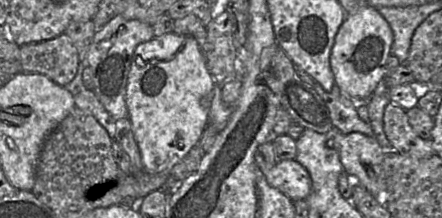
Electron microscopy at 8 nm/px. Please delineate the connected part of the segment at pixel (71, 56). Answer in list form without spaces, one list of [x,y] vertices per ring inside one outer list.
[[[61,34],[53,39],[20,46],[22,73],[39,73],[60,86],[70,83],[78,70],[79,55],[71,39]]]

